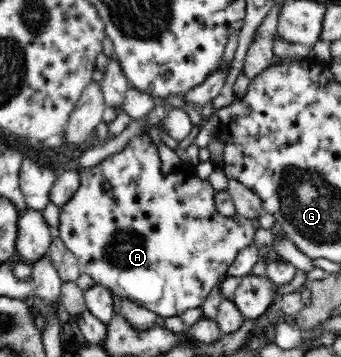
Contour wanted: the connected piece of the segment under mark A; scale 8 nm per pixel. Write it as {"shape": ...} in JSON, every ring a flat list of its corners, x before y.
{"shape":[[147,134,136,135,119,153,110,155,104,162,98,166,92,167,90,170,80,170,82,177,82,185,78,187,76,194,60,207,60,225,59,237,64,244,74,253,78,259,80,272,89,274,96,283,105,286,109,290,113,290,124,301,133,300,136,304,145,306,148,310,155,312,158,316,180,316,184,314,188,308,199,308,202,306,208,293,214,286,220,283,222,278,226,278,228,269,236,260,237,254,248,244,252,244,254,232,260,228,259,219,245,219,236,213,232,218,222,216,217,211,212,193,214,192,212,185,207,180,200,178,184,178,180,174,164,174,162,172,162,164,158,157,156,143,152,143]]}

